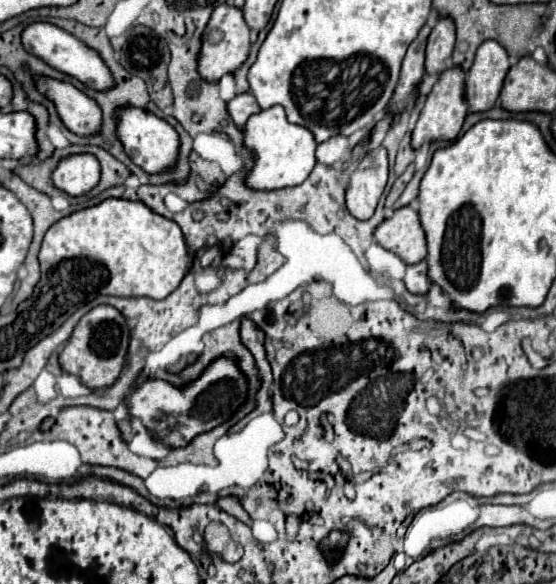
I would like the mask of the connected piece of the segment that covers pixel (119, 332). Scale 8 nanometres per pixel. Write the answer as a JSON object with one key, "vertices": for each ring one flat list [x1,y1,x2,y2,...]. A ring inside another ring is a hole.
{"vertices":[[96,306,76,324,68,344,60,352,60,368,68,374,78,376,80,382,86,384,90,390,110,388,118,380,118,374,122,370,128,350,128,338,130,332,122,312,114,306]]}

